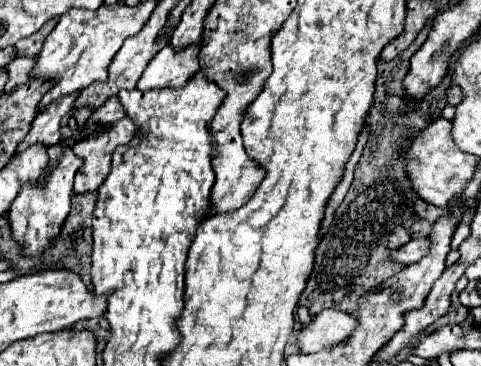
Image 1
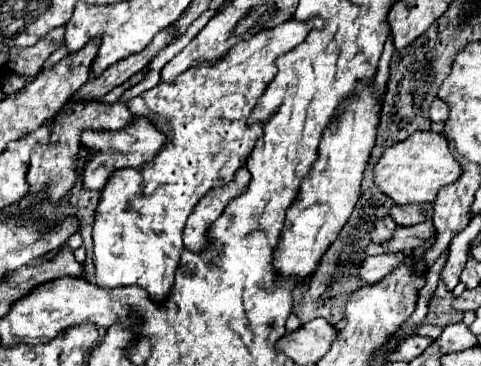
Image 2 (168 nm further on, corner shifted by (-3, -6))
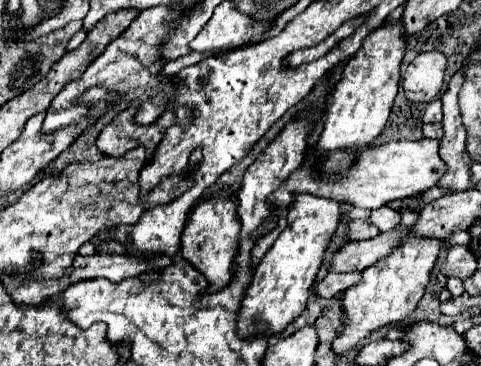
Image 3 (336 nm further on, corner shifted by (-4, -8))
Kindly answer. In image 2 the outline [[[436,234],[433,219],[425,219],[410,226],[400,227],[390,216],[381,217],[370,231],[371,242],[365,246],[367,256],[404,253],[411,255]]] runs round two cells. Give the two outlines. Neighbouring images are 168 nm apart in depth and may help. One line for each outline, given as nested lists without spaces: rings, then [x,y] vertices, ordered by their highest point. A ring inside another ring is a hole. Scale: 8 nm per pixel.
[[[389,215],[381,217],[377,222],[375,222],[375,226],[372,227],[369,238],[371,239],[371,242],[375,243],[388,242],[389,237],[392,236],[392,233],[396,228],[396,222],[394,222]]]
[[[425,219],[410,226],[397,226],[388,242],[370,242],[365,246],[364,254],[367,256],[395,253],[411,255],[413,250],[422,246],[430,238],[434,238],[435,234],[433,219]]]

